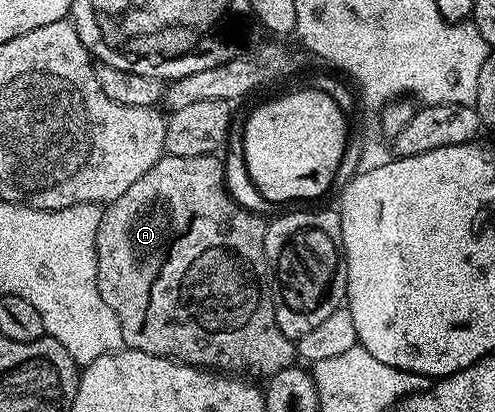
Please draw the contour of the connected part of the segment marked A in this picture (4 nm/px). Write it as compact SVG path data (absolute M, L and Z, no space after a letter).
M163 155L140 178L132 182L120 198L105 205L100 226L96 230L96 254L98 255L98 289L100 298L112 306L112 314L120 318L120 330L122 331L122 342L127 349L136 352L147 352L153 356L168 356L183 364L192 364L196 368L217 370L222 374L241 374L246 378L269 378L280 374L280 370L291 367L296 360L296 344L291 337L286 336L276 322L274 313L275 293L272 291L272 268L266 259L266 237L265 219L261 220L254 212L241 208L236 201L230 197L226 189L226 172L218 161L217 155L208 156L167 156Z

